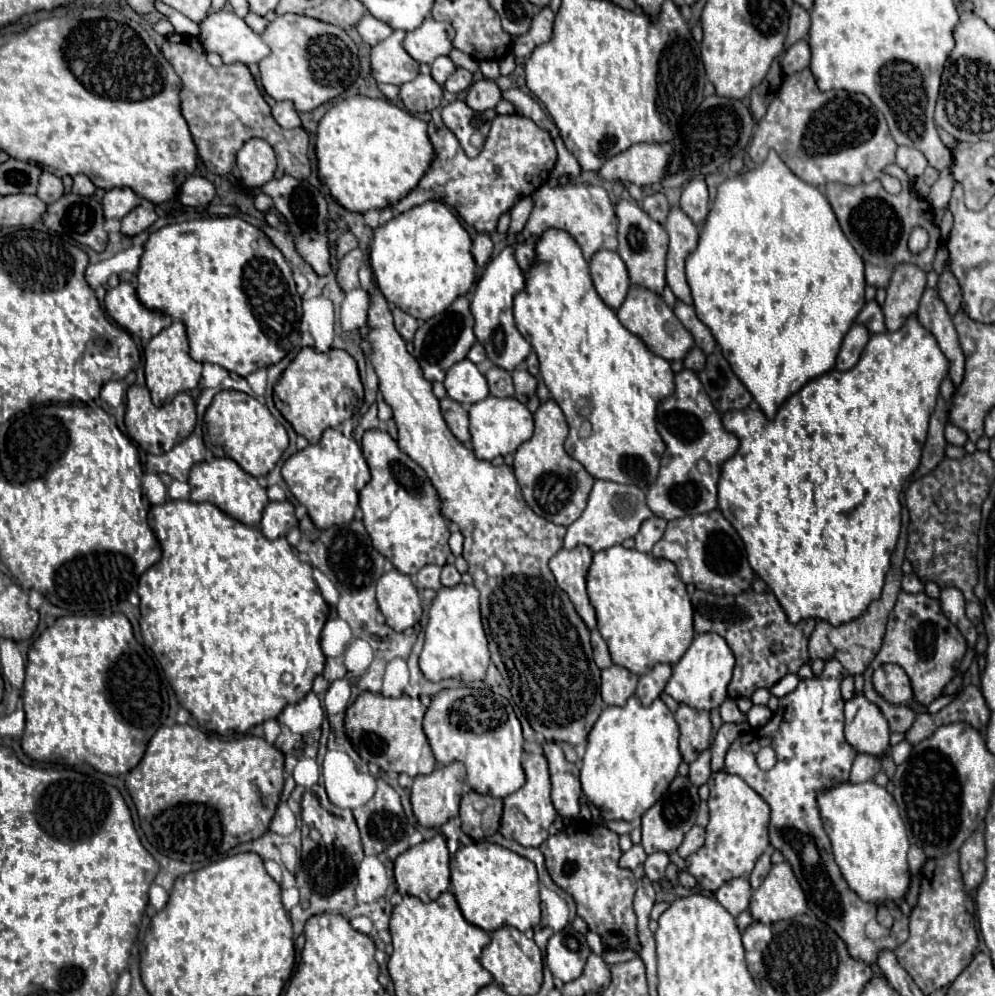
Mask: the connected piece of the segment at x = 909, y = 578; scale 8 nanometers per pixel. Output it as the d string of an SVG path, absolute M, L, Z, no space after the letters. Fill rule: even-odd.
M914 573L904 575L904 579L902 579L902 591L906 591L906 593L920 593L922 589L924 589L924 585L922 585L922 581Z

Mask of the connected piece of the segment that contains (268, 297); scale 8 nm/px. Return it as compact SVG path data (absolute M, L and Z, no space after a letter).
M218 217L218 219L188 219L182 223L170 223L158 231L154 231L146 245L144 245L144 255L140 259L140 269L138 269L138 287L136 287L138 299L144 307L168 313L174 319L180 319L186 327L188 341L190 341L190 357L198 363L216 363L224 367L230 373L238 373L240 377L246 377L262 367L270 367L280 363L290 351L296 349L296 343L300 341L300 321L302 321L302 297L296 291L296 283L292 279L290 265L286 263L284 255L280 249L274 247L274 243L254 225L246 223L240 217Z

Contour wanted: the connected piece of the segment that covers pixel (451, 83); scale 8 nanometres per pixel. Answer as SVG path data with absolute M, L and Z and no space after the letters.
M458 67L458 69L448 77L448 81L444 83L444 89L450 91L450 93L460 95L460 93L464 93L464 91L472 85L472 81L474 81L472 73L466 71L466 69L462 69L462 67Z

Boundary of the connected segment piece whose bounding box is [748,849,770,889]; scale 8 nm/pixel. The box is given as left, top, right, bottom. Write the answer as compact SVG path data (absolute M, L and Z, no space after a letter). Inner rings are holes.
M770 849L758 859L758 863L756 863L756 867L752 869L752 875L750 875L750 885L752 885L752 889L758 889L760 887L760 883L764 881L764 877L768 875L768 871L770 871Z

